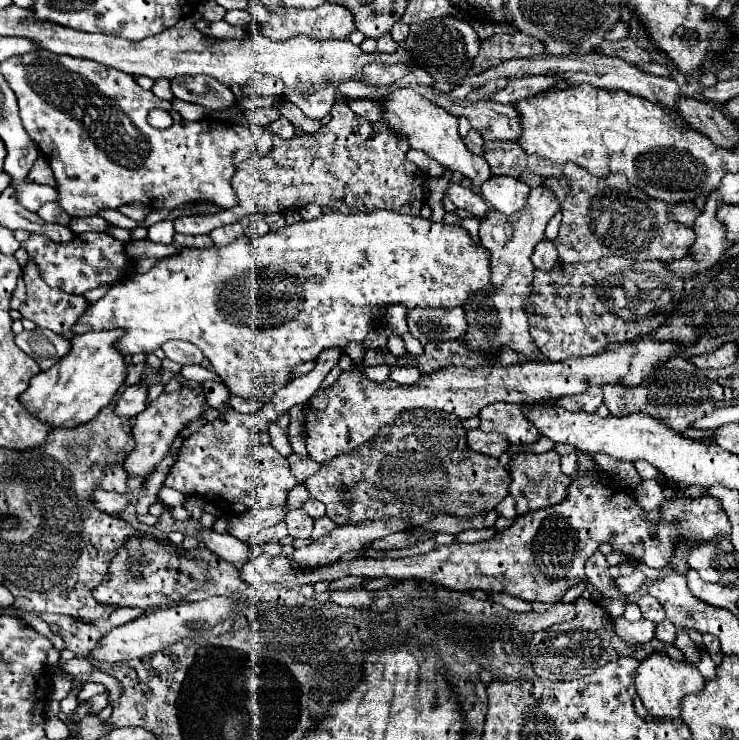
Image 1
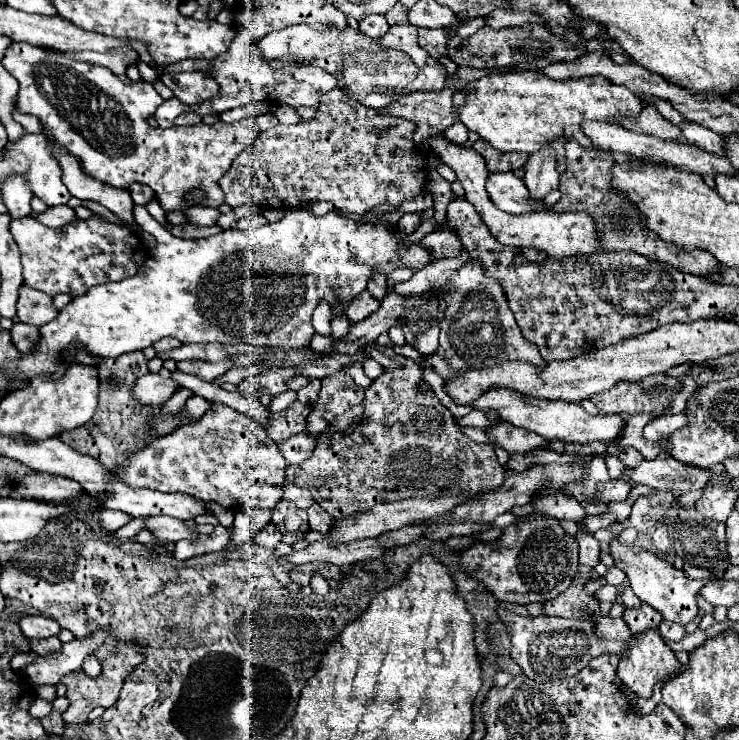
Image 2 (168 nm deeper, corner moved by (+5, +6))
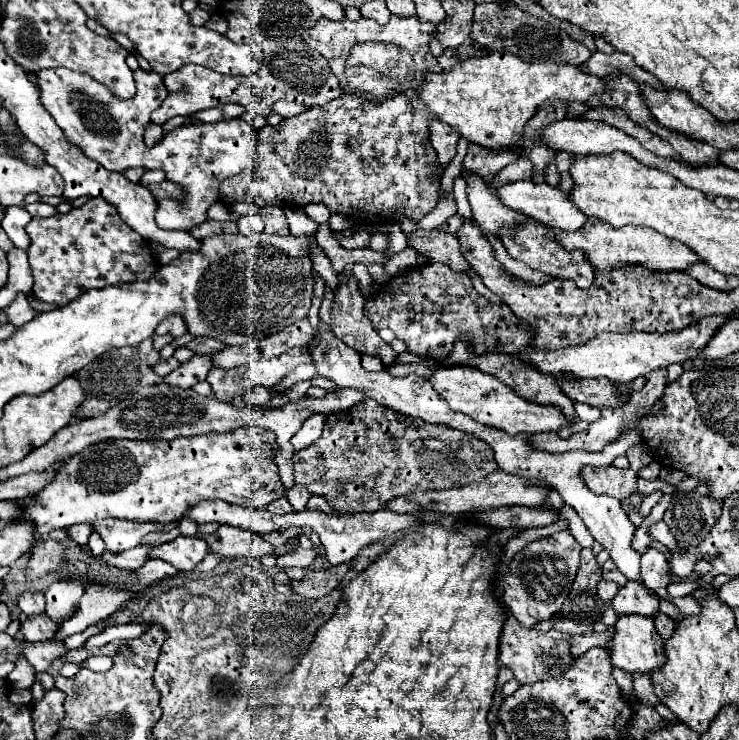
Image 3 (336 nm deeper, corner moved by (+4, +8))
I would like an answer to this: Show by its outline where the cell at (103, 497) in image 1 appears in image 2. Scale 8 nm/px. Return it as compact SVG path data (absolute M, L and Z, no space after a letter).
M33 472L31 476L23 478L23 484L13 484L13 494L21 498L35 498L35 500L63 500L63 498L75 498L83 494L83 488L69 478Z

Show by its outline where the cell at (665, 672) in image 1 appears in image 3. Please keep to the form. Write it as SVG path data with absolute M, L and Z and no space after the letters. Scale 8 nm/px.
M638 614L618 618L612 638L612 664L616 668L630 674L648 674L662 668L664 662L664 642L652 618L640 618Z

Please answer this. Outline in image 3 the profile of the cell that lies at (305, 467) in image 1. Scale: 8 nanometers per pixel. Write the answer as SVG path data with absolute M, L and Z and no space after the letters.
M312 414L312 416L304 422L304 426L298 430L298 434L292 438L292 446L294 446L296 450L300 450L300 448L306 448L308 444L314 444L314 442L320 438L320 434L322 434L324 420L326 420L324 414Z

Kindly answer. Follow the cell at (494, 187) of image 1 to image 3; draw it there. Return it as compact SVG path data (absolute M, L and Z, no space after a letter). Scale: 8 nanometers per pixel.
M522 180L522 182L508 182L496 188L496 196L500 198L500 202L516 212L522 212L546 226L556 226L568 232L578 230L584 222L586 222L586 214L580 212L580 208L568 198L568 194L560 192L558 188L552 188L548 184L536 184L532 180Z

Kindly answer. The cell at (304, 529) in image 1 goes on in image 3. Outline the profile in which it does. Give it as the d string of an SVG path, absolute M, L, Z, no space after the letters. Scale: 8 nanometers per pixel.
M278 498L276 502L268 504L266 510L272 512L272 514L290 514L294 508L292 508L292 504L290 504L286 498Z

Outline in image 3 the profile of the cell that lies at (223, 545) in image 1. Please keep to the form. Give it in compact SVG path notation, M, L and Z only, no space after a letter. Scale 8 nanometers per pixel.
M106 518L104 522L96 522L94 530L104 538L106 548L110 552L120 552L134 548L142 542L144 536L158 532L162 526L158 522L134 522L134 520L118 520Z

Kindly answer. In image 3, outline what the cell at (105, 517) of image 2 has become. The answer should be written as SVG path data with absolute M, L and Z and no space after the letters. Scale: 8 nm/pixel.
M76 524L76 526L72 526L68 532L70 532L70 536L72 536L78 544L88 544L88 538L90 538L90 534L94 532L94 528L92 528L90 524Z

